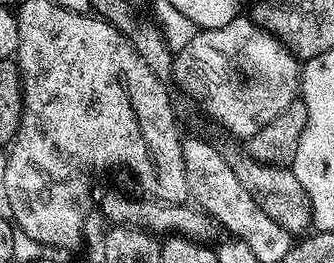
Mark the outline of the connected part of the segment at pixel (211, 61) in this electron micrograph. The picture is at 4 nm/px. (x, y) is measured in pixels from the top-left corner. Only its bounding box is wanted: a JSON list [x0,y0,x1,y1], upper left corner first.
[174,16,301,140]

